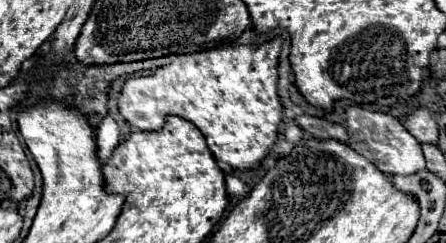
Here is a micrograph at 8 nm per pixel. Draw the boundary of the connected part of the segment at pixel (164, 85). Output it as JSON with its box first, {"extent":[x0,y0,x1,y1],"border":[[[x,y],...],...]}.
{"extent":[118,37,284,169],"border":[[[274,37],[262,45],[220,45],[220,47],[214,47],[214,49],[202,49],[202,51],[194,51],[194,53],[182,53],[178,57],[174,57],[172,63],[164,65],[164,67],[158,67],[158,69],[152,69],[152,71],[146,71],[142,75],[134,75],[130,77],[122,91],[120,91],[120,97],[118,97],[118,109],[122,113],[122,117],[138,127],[138,129],[144,129],[144,131],[152,131],[152,129],[160,129],[164,125],[164,117],[166,115],[178,115],[178,117],[184,117],[188,121],[192,121],[194,125],[198,125],[198,129],[204,133],[206,141],[208,141],[208,147],[212,151],[212,155],[216,157],[216,161],[224,161],[228,165],[232,165],[234,169],[254,169],[262,159],[264,155],[272,149],[272,145],[276,143],[278,139],[278,127],[284,119],[284,107],[282,107],[282,101],[280,101],[280,95],[278,95],[278,55],[280,55],[280,49],[282,49],[282,37]]]}

